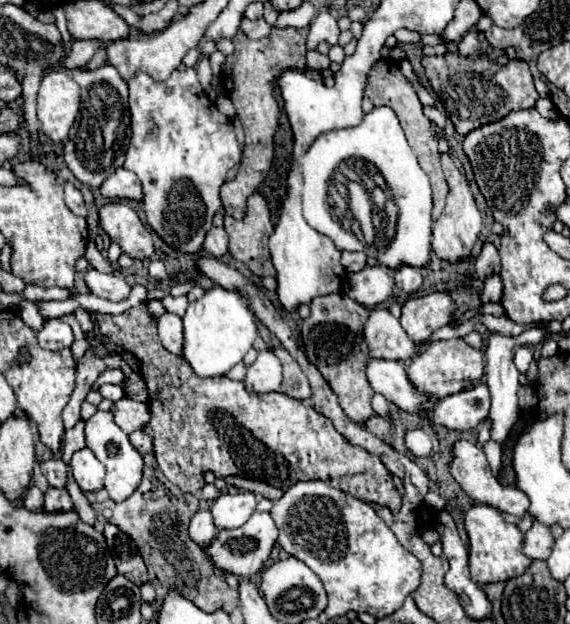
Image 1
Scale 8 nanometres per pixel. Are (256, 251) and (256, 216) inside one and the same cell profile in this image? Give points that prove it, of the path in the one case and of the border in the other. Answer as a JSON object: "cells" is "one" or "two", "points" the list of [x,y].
{"cells":"one","points":[[256,234]]}

